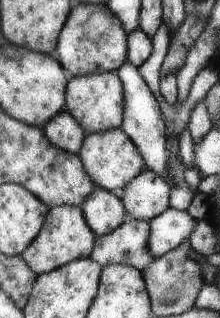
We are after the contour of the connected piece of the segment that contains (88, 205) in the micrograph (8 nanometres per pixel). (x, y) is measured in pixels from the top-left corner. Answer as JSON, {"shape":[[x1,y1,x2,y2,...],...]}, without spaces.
{"shape":[[98,186,80,207,88,226,96,236,112,232,128,217,119,194]]}

